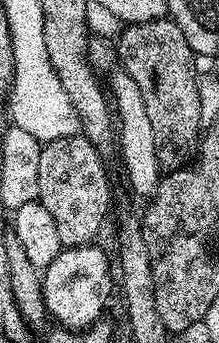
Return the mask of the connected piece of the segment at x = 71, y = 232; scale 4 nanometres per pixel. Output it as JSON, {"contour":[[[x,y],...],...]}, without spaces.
{"contour":[[[81,133],[57,138],[45,143],[40,152],[40,188],[38,201],[48,208],[52,218],[56,220],[56,228],[60,231],[63,247],[88,246],[102,230],[102,221],[110,210],[110,178],[106,175],[106,166],[102,163],[99,147]]]}

